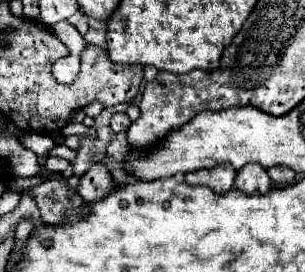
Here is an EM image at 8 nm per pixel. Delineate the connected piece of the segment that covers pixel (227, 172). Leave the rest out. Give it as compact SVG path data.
M228 163L224 165L216 165L210 169L198 169L186 175L186 183L188 185L206 185L210 189L214 189L216 193L224 193L230 191L234 185L234 177L236 177L236 169Z

